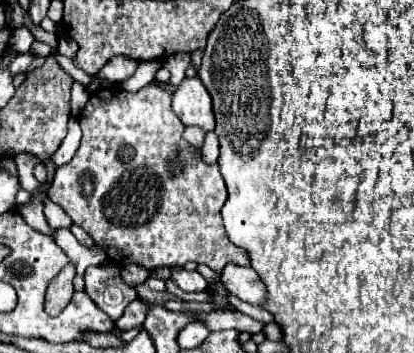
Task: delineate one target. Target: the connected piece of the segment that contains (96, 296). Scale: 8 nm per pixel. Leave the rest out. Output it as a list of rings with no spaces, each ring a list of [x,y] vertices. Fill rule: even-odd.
[[[116,264],[90,266],[84,272],[84,280],[86,294],[114,320],[118,320],[124,313],[124,308],[136,298],[136,290],[132,290],[120,278],[120,268]]]

